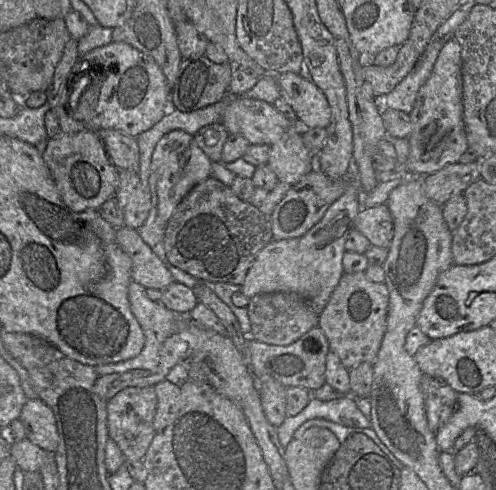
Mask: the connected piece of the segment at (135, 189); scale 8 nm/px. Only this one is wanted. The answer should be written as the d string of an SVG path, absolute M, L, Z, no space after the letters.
M119 170L115 196L122 211L123 224L138 229L148 216L151 200L151 192L143 186L139 173Z

